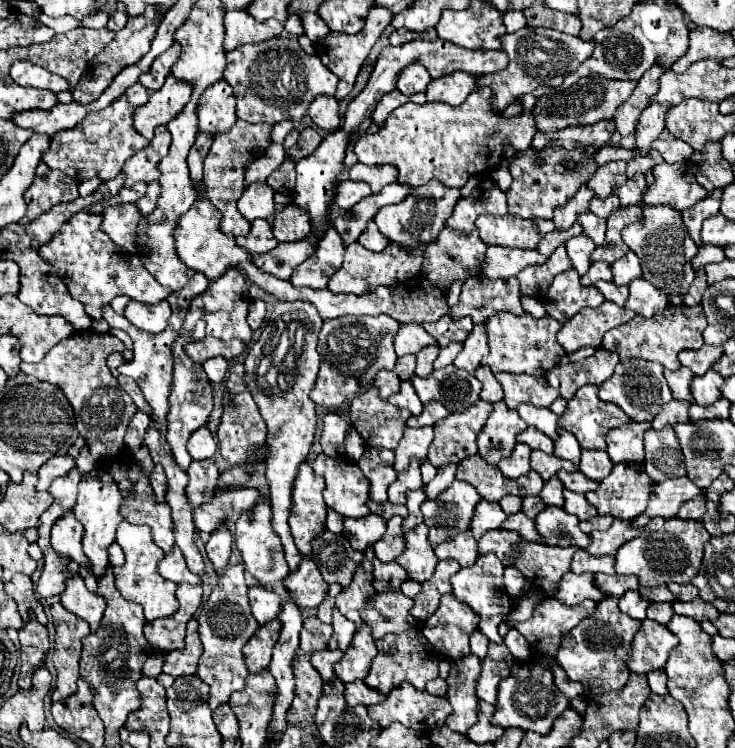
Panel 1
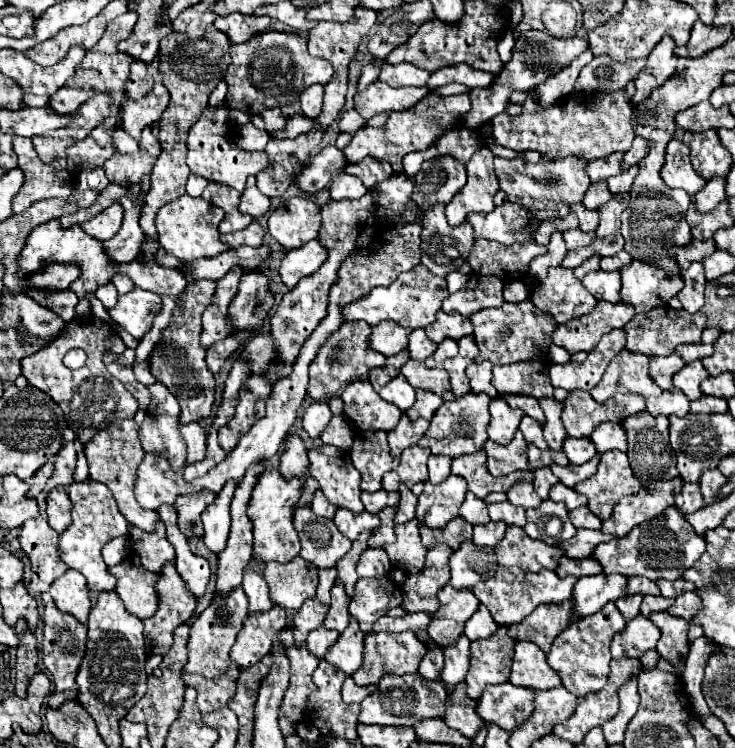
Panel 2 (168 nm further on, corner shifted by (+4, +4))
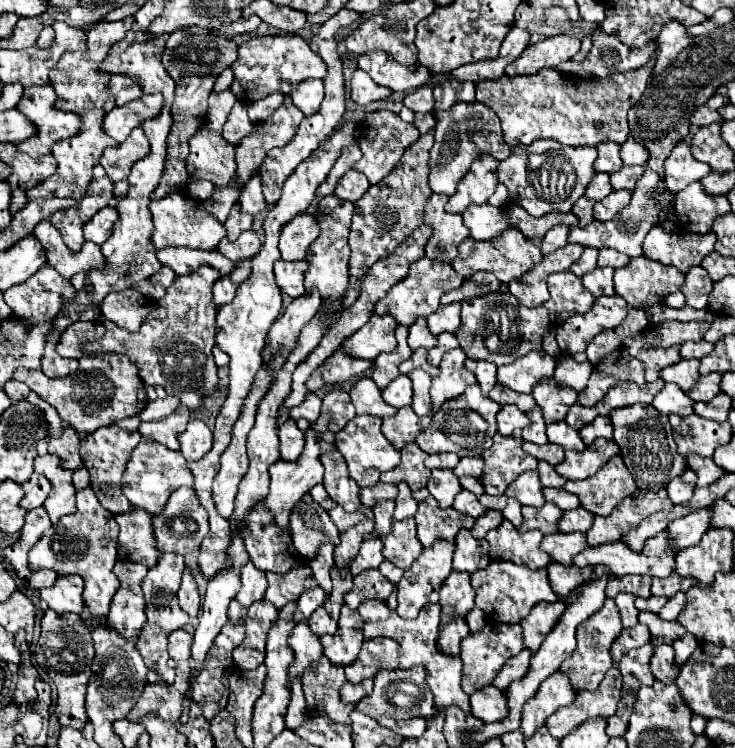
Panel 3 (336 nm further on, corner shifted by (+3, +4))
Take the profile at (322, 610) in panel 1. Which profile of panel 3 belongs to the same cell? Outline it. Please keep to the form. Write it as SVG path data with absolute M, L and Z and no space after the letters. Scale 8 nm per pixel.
M320 545L320 549L316 551L316 557L308 563L312 569L312 575L316 577L318 585L326 593L330 593L330 589L332 589L332 581L330 581L330 569L334 565L332 551L334 551L334 545Z

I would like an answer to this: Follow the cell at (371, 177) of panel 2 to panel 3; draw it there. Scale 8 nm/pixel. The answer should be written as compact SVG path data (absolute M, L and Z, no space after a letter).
M388 109L366 113L366 117L362 121L362 134L359 139L362 159L354 165L354 169L364 173L368 177L368 181L372 185L376 185L394 169L394 165L404 155L406 147L410 147L418 137L420 137L420 133L418 133L418 129L412 123L402 121L396 113L392 113Z

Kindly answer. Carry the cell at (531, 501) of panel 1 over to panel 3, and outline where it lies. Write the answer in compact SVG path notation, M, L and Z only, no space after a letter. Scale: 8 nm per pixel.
M536 471L522 473L512 485L508 485L506 495L514 497L522 505L530 505L530 507L540 507L540 505L546 503L544 497L542 497L542 485L540 485Z

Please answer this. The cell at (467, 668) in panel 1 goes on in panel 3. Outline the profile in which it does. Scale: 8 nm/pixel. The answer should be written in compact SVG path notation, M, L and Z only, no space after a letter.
M454 617L444 629L440 629L438 633L438 645L442 649L442 653L456 657L460 655L460 641L470 633L466 619L464 617Z

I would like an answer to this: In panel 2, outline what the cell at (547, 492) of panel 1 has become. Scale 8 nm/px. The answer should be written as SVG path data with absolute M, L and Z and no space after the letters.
M543 467L543 469L537 469L537 471L535 471L535 481L533 481L533 485L535 485L535 491L539 493L541 499L549 499L549 489L551 489L557 481L559 481L559 479L551 473L551 469L549 469L549 467Z

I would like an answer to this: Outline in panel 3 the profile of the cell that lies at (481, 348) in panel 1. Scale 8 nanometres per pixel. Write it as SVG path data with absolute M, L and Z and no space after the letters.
M458 347L444 355L440 363L440 375L432 379L430 397L432 397L432 413L440 409L440 405L452 397L458 397L464 393L466 387L476 385L476 377L464 367L466 353Z

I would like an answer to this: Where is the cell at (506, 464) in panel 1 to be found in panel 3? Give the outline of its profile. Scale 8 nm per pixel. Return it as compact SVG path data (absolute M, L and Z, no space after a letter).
M494 435L494 445L482 453L484 473L482 485L488 495L504 495L506 487L524 471L536 469L536 457L522 451L522 437Z

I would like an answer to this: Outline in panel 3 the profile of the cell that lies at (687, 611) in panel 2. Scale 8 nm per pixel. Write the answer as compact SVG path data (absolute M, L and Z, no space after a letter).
M676 593L676 597L670 597L668 599L668 603L664 605L664 609L660 609L660 619L666 619L666 621L674 621L678 615L680 615L680 611L684 609L684 605L686 605L686 597L684 597L684 593Z

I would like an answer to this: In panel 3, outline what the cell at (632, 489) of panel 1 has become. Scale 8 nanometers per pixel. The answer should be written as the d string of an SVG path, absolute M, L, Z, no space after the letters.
M612 457L596 475L584 481L566 481L564 489L580 499L580 507L606 517L624 497L636 491L636 483L622 457Z

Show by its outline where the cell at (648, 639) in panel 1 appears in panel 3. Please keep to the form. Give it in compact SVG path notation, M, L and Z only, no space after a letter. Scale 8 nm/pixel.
M638 623L638 625L632 627L632 629L622 629L620 637L616 637L616 641L612 643L612 649L610 649L612 659L614 659L614 661L620 661L620 657L622 657L624 653L628 653L630 649L642 647L642 645L646 645L646 643L650 643L650 633L648 633L646 625Z

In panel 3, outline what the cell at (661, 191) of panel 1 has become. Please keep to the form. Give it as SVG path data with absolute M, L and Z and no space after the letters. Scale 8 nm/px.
M680 141L674 147L674 151L670 153L670 157L666 159L666 165L664 165L666 187L672 193L678 193L686 185L690 185L694 181L700 181L710 171L712 171L710 165L704 165L704 163L696 161L690 153L690 145L686 141Z

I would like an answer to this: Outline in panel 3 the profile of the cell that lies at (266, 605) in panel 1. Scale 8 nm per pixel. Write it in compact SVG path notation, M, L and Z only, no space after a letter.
M248 561L248 565L244 565L244 573L240 573L240 581L242 581L242 589L236 595L236 599L244 605L250 607L254 601L262 601L264 591L266 591L266 573L256 569L252 561Z

